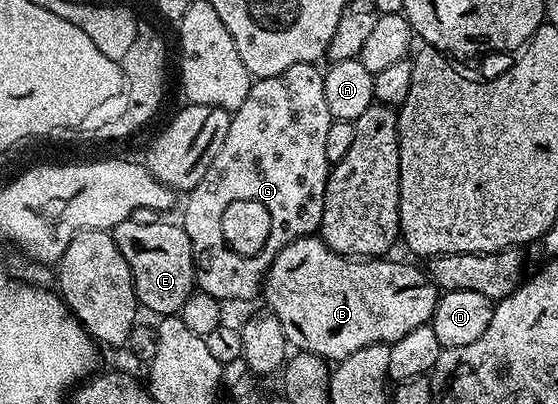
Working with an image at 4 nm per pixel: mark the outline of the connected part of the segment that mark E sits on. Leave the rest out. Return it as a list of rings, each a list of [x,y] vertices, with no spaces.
[[[167,219],[157,223],[122,221],[110,230],[110,234],[117,243],[117,251],[121,251],[125,263],[129,263],[129,271],[135,280],[136,302],[154,315],[178,314],[185,299],[197,289],[193,251],[182,224],[170,225]]]

